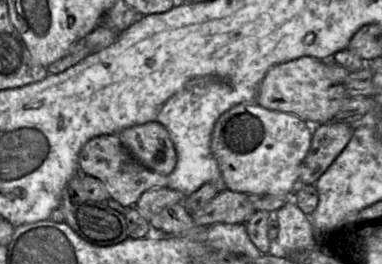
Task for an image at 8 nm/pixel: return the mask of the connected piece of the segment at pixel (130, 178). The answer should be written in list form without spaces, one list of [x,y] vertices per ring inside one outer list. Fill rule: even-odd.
[[[116,134],[100,135],[87,141],[78,157],[79,172],[99,179],[110,198],[124,207],[134,206],[145,191],[167,186],[167,176],[140,164],[121,144]]]

